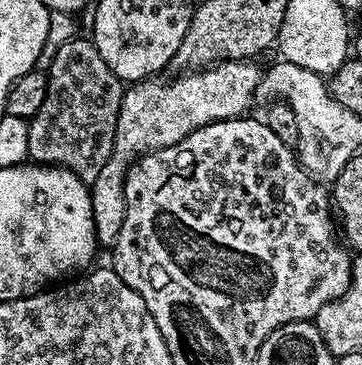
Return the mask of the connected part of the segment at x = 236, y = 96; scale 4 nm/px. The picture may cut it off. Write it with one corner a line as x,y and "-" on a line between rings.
246,59
243,61
219,61
215,65
208,66
204,69
186,72
184,75
177,75
174,81
157,81
161,79
146,79
143,81
134,81
124,90
122,95
122,105
119,107
118,123
115,127
114,149
111,151
111,157
103,166
103,171
99,173
94,179
93,183
89,185
89,194
91,195
91,207
93,208
93,218
95,219
95,231
97,232
97,240
102,246
112,246
116,241
119,231
123,227
123,215
125,214
125,177
129,174
130,167
133,166
134,161
142,158
147,153
154,153
160,149
166,149
172,145
177,145
187,135
191,135
199,127
209,125
212,121
230,121
232,117
244,117
250,112
249,104
252,103
253,97
257,93
257,85
261,81
263,72
262,66
257,66
258,62
253,59

